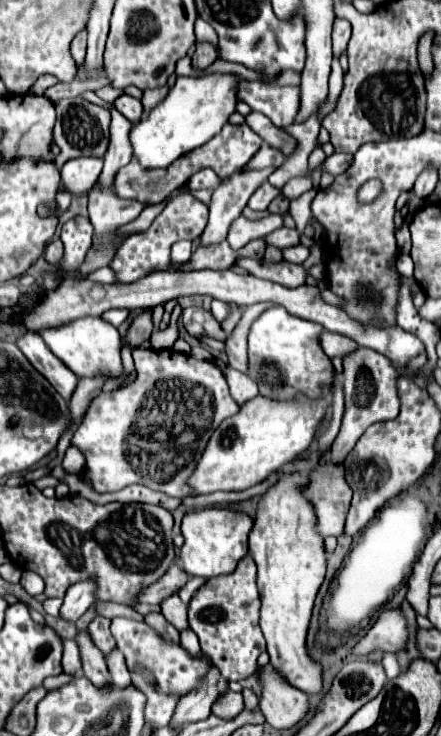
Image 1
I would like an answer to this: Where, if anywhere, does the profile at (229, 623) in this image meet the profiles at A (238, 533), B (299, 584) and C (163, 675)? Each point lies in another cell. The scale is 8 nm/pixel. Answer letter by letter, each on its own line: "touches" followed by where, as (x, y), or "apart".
A: touches (231, 572)
B: touches (260, 600)
C: touches (208, 657)

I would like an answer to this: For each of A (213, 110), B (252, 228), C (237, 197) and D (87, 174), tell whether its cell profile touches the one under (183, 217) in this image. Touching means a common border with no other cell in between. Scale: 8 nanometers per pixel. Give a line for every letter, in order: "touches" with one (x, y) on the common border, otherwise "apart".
A: apart
B: apart
C: touches (207, 221)
D: apart

